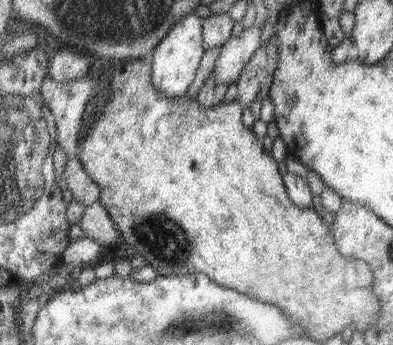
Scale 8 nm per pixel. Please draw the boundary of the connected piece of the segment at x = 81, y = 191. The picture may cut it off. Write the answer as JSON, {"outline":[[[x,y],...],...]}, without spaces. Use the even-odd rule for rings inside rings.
{"outline":[[[78,154],[68,159],[65,179],[73,198],[82,205],[90,207],[101,201],[101,187],[86,172]]]}

